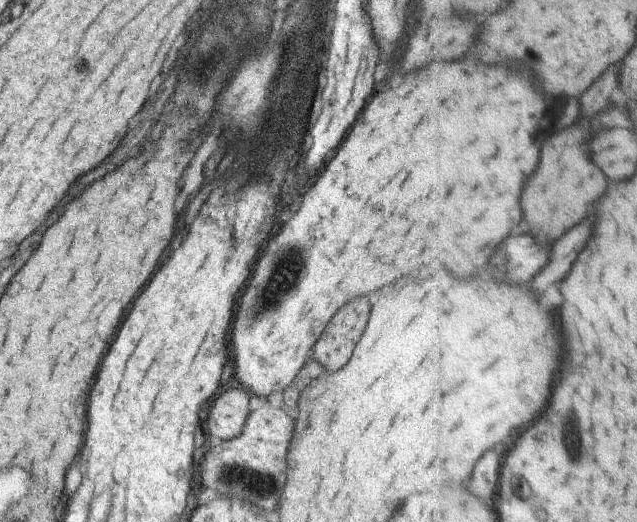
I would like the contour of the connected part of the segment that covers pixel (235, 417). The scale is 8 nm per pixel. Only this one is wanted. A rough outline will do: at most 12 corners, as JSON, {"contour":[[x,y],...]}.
{"contour":[[220,392],[208,406],[214,441],[242,434],[248,392]]}

